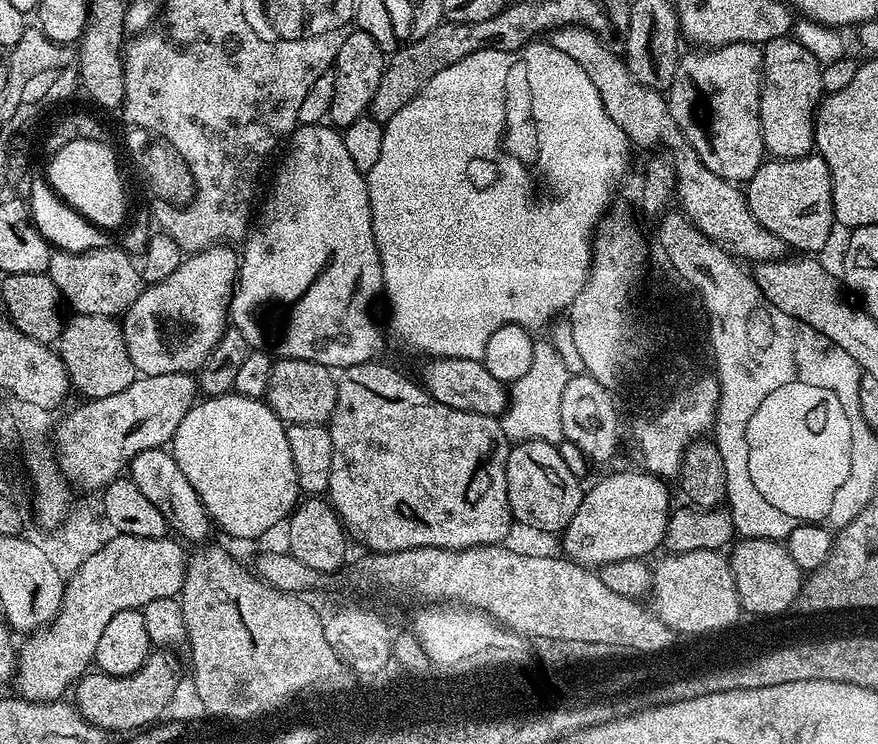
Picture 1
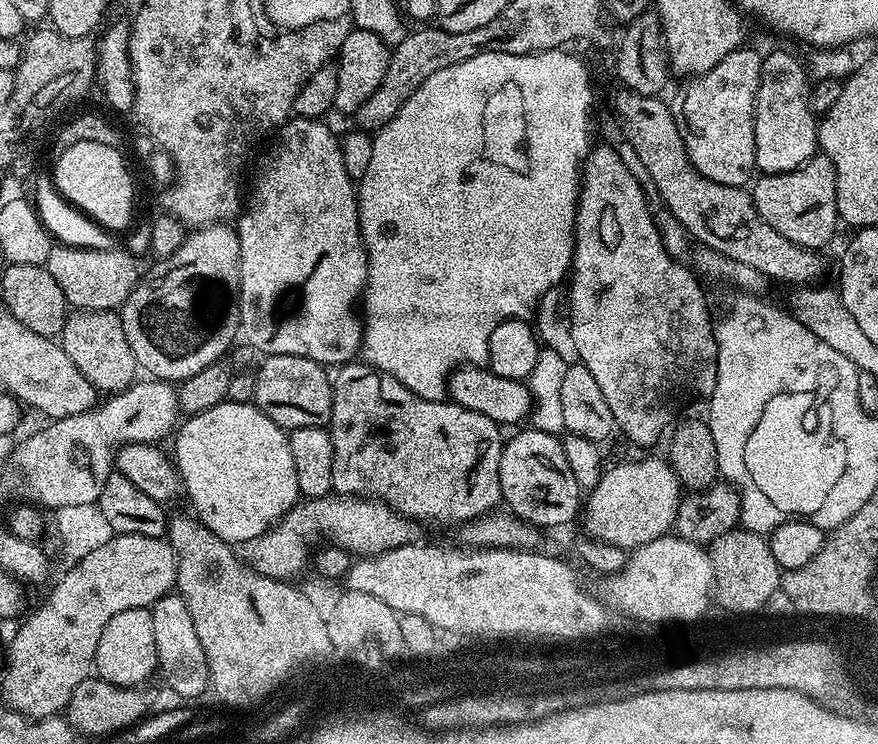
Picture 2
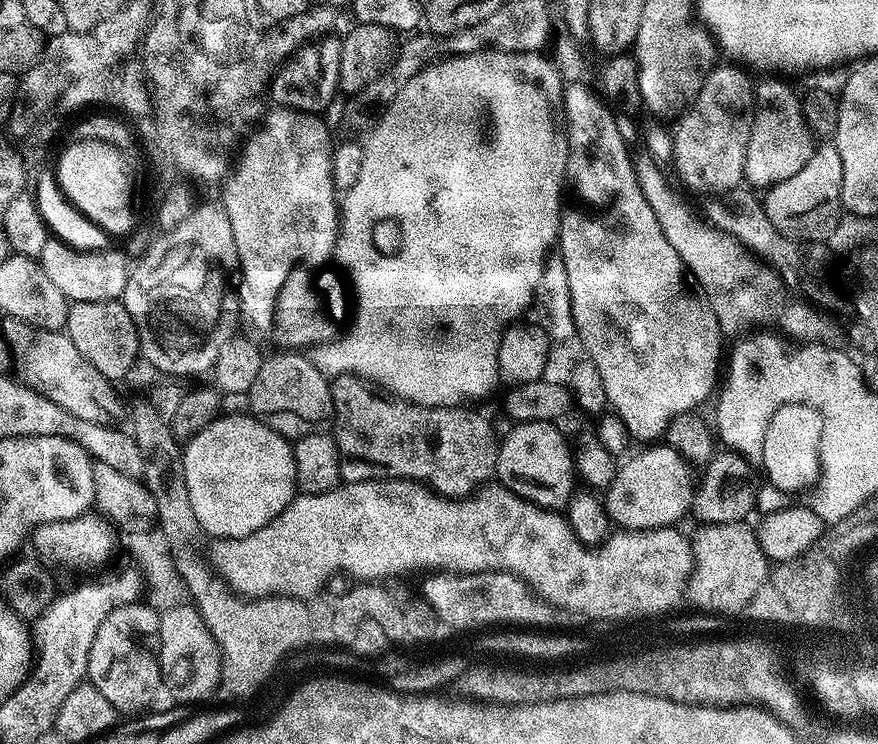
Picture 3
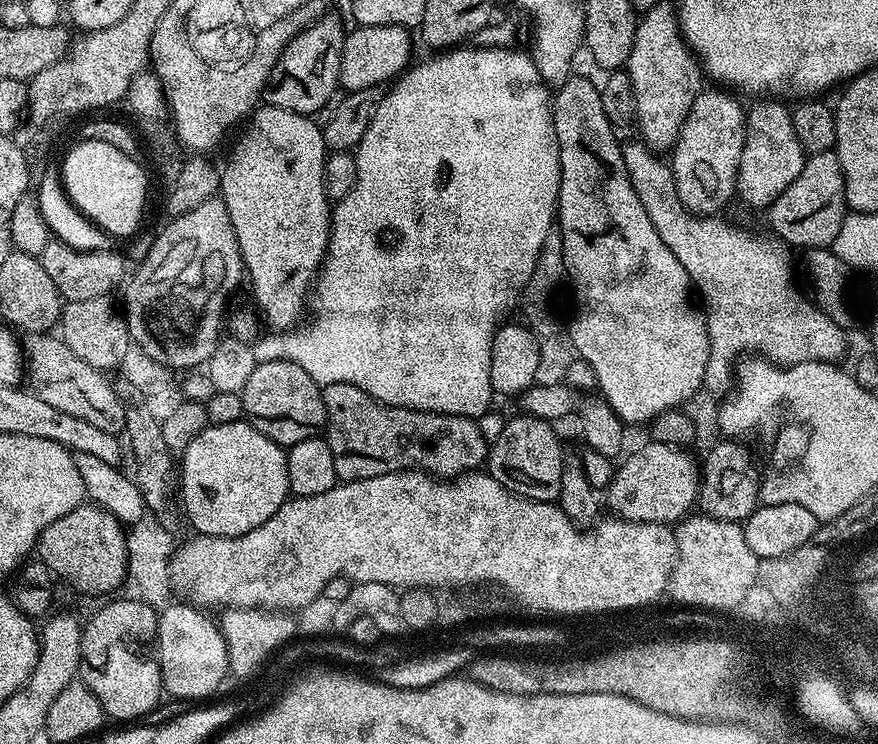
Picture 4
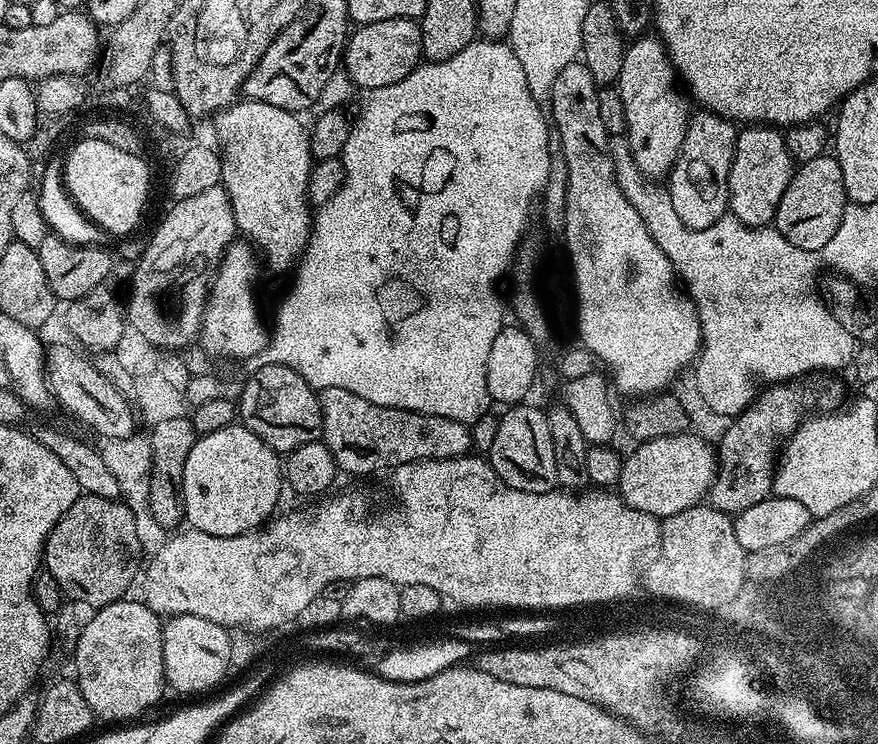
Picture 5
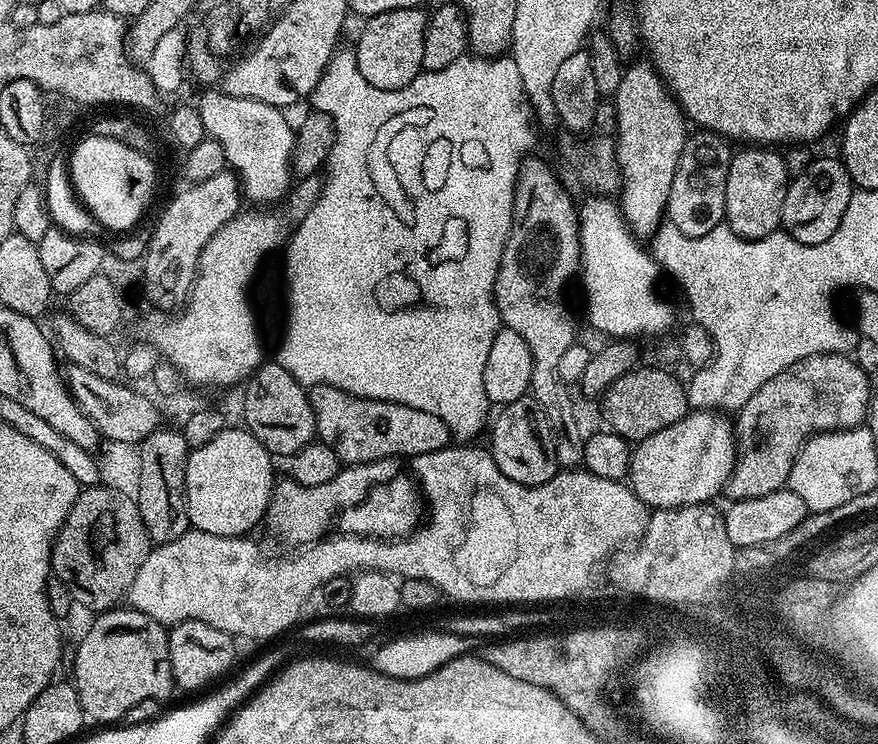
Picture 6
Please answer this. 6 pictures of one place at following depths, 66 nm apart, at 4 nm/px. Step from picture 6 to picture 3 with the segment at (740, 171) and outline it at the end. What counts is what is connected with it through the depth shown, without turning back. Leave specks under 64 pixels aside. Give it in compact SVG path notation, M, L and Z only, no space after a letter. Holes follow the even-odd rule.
M768 74L764 81L757 83L754 88L754 115L752 118L752 129L750 130L750 146L746 146L746 170L744 171L744 179L753 189L767 190L773 184L778 182L786 182L786 178L790 178L794 174L798 174L798 170L802 170L802 166L806 166L806 162L810 162L814 151L814 135L808 128L807 122L803 116L803 106L801 97L790 85L784 80L779 80L779 75Z

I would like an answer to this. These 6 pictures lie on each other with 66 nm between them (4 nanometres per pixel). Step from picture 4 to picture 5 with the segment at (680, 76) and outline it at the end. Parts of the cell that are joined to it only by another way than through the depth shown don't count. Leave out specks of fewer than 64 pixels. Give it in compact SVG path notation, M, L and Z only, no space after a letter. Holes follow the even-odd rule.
M645 34L625 47L618 91L625 107L628 149L645 177L667 177L682 150L682 138L686 138L690 119L690 100L682 88L680 93L679 87L676 70L668 51L664 49L663 40Z

